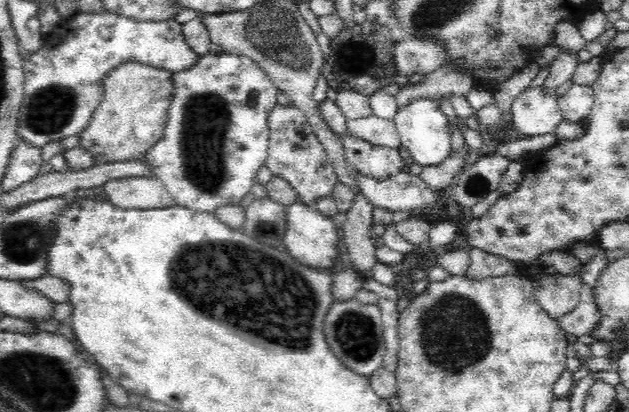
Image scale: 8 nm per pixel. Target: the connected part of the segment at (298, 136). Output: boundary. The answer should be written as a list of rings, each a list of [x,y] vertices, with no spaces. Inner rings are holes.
[[[275,104],[268,118],[269,150],[265,165],[273,173],[289,182],[297,191],[299,201],[307,206],[314,206],[321,198],[332,196],[338,176],[334,171],[326,150],[315,136],[305,113],[296,106]]]

